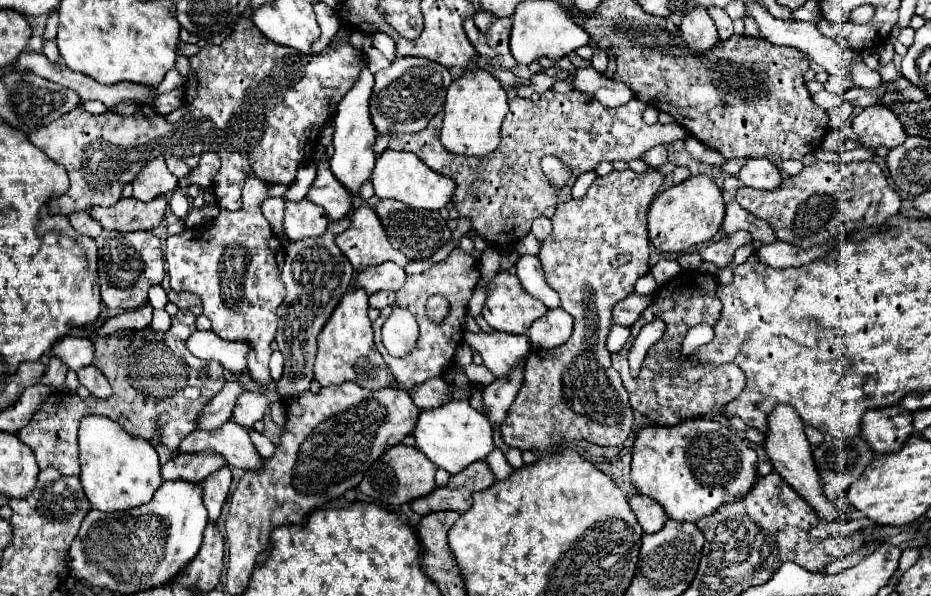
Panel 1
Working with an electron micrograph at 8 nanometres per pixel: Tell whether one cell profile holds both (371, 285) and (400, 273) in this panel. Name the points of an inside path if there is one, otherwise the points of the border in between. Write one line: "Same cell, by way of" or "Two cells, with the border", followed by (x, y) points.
Same cell, by way of (378, 281)

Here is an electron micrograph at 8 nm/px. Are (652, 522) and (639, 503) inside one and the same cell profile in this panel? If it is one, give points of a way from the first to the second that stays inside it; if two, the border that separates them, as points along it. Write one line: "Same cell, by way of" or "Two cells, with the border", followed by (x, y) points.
Same cell, by way of (645, 514)

